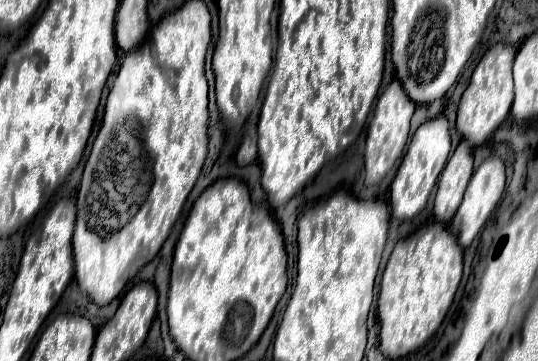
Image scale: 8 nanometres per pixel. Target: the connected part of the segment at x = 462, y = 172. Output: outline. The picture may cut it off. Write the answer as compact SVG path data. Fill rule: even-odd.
M461 140L453 156L449 158L445 170L439 176L437 184L437 196L435 196L435 216L439 222L449 224L463 200L463 192L471 180L473 174L473 156L471 146Z

